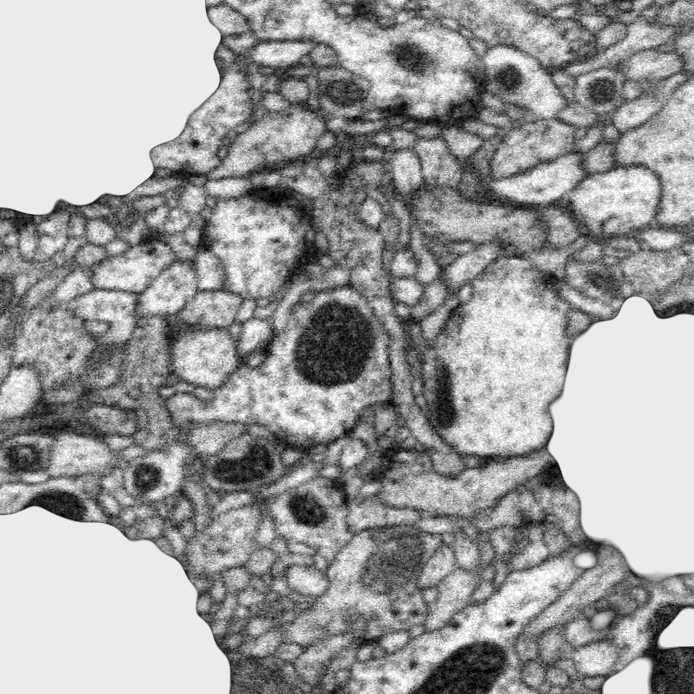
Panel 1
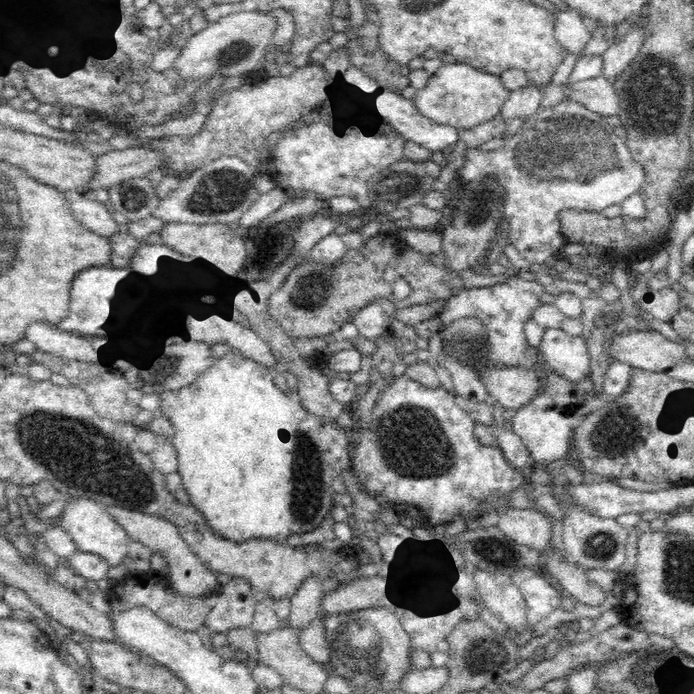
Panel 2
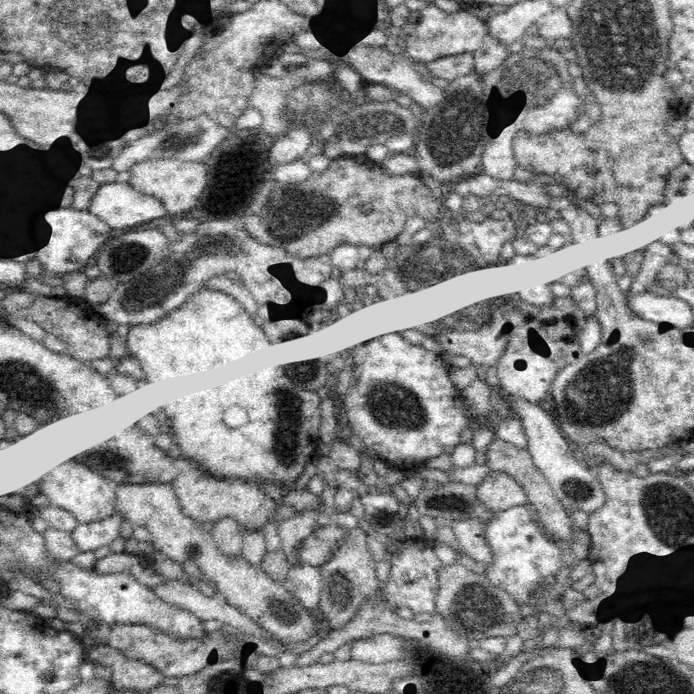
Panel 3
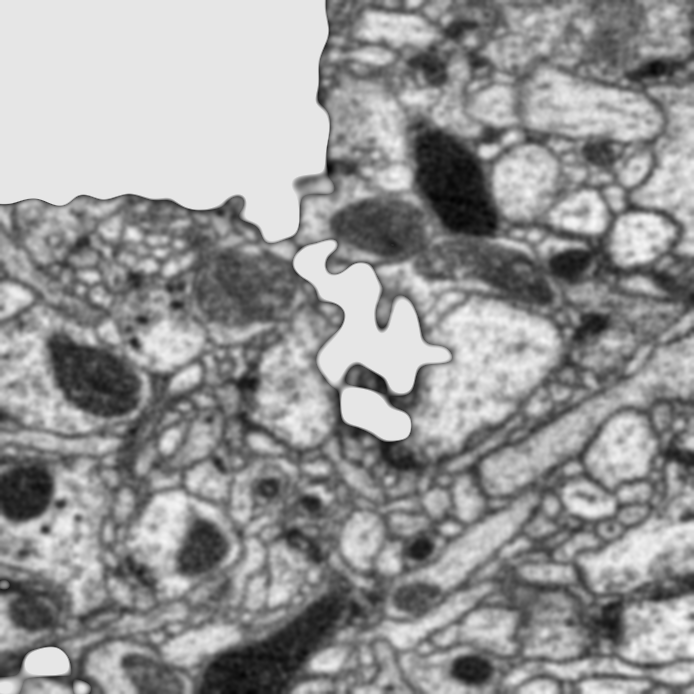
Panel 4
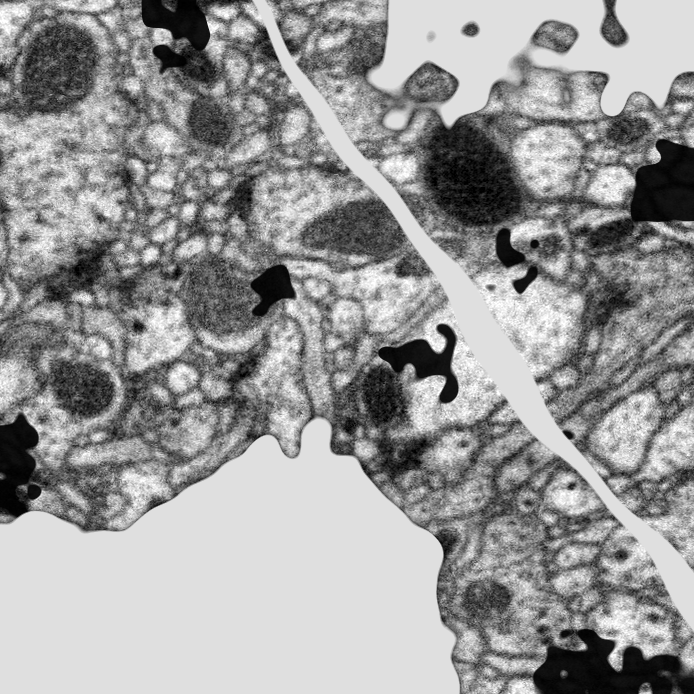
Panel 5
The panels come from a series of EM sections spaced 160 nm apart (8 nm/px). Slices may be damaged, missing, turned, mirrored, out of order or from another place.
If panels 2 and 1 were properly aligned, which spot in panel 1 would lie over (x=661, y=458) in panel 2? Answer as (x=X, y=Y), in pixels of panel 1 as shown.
(x=88, y=376)

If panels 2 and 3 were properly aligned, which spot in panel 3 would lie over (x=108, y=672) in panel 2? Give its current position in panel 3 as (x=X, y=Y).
(x=101, y=654)

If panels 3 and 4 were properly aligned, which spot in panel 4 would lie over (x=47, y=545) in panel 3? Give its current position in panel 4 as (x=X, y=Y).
(x=654, y=523)

